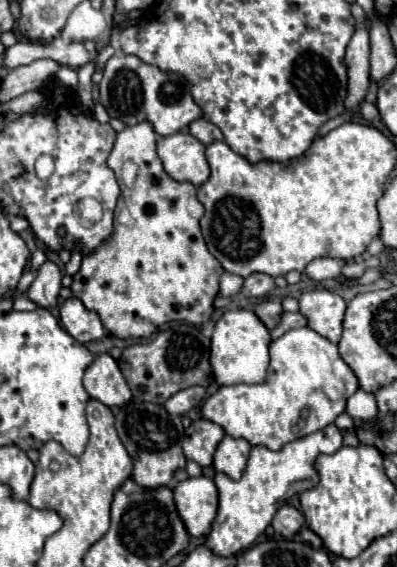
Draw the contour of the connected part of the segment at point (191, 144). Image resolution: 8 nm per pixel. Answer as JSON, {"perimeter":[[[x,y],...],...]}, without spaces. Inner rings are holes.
{"perimeter":[[[176,132],[170,136],[158,136],[158,156],[174,180],[186,180],[200,186],[210,176],[204,144],[192,134]]]}

